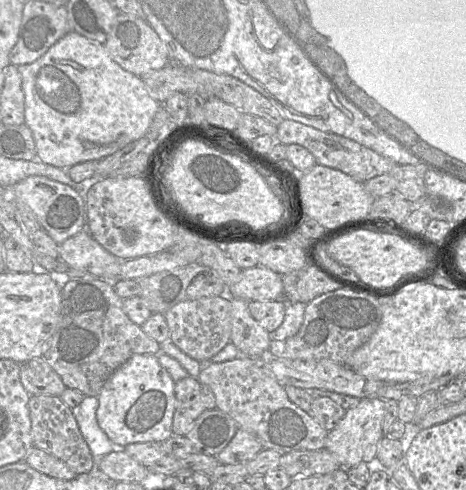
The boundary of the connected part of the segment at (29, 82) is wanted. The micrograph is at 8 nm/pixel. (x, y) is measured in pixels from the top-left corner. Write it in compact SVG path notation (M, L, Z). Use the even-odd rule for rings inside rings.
M70 31L59 39L50 49L35 62L19 65L18 70L22 77L22 88L25 96L25 124L31 129L37 149L37 159L62 169L86 162L99 161L115 153L127 144L140 139L149 129L153 118L160 107L160 103L151 97L143 80L138 76L124 70L110 56L105 45L91 41L78 32Z

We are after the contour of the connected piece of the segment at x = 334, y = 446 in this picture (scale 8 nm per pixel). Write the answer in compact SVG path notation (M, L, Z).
M363 398L359 404L346 410L344 417L328 432L325 449L331 452L341 468L352 468L360 462L370 462L376 457L378 443L384 436L382 421L386 412L386 401L378 398Z

